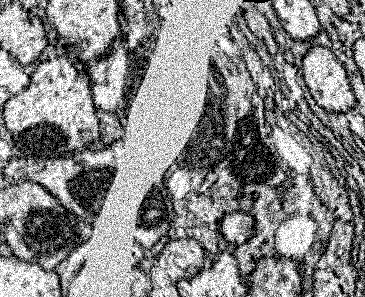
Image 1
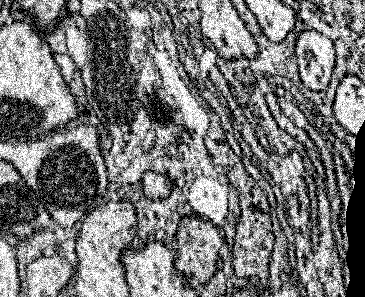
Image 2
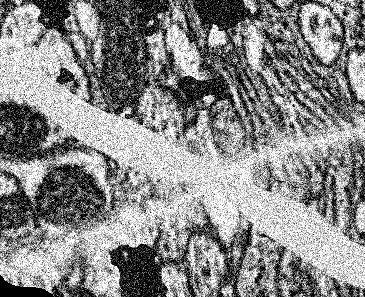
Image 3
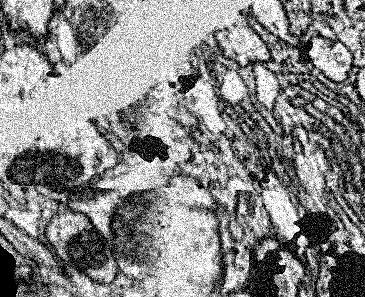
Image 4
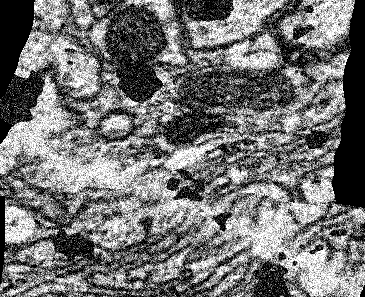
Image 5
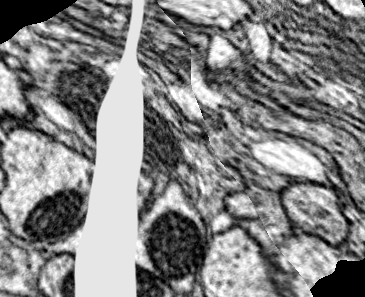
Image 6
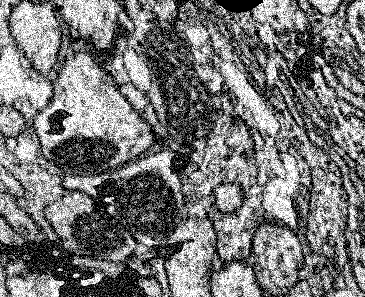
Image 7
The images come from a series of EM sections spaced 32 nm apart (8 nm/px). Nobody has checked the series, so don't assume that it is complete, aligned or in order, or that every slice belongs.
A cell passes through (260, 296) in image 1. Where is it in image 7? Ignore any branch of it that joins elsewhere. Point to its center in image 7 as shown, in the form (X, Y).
(277, 254)

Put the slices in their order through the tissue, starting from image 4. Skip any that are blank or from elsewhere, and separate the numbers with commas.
4, 6, 3, 7, 2, 5, 1

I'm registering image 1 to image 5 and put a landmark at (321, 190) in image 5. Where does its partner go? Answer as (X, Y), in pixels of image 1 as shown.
(301, 13)

